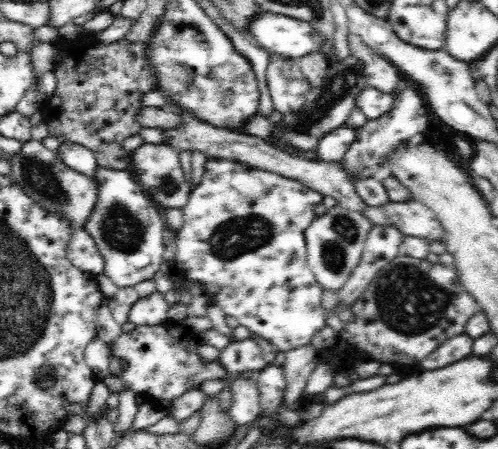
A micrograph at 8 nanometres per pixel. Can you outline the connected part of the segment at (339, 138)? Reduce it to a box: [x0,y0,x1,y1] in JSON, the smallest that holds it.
[315,124,357,163]

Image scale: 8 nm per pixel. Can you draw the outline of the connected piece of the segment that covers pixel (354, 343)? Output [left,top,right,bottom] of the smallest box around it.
[323,255,482,372]

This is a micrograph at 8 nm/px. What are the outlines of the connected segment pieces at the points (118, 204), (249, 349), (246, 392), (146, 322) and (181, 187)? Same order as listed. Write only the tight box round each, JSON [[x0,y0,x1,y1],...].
[[83,167,168,288],[217,338,268,376],[229,376,262,425],[128,293,170,327],[129,143,193,209]]

